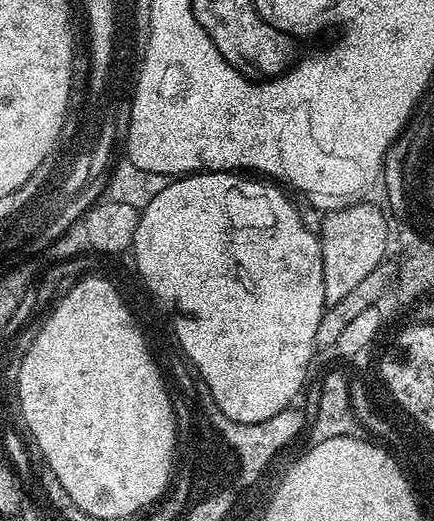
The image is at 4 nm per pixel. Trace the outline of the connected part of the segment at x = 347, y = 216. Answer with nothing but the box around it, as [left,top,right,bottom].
[319,204,391,303]

